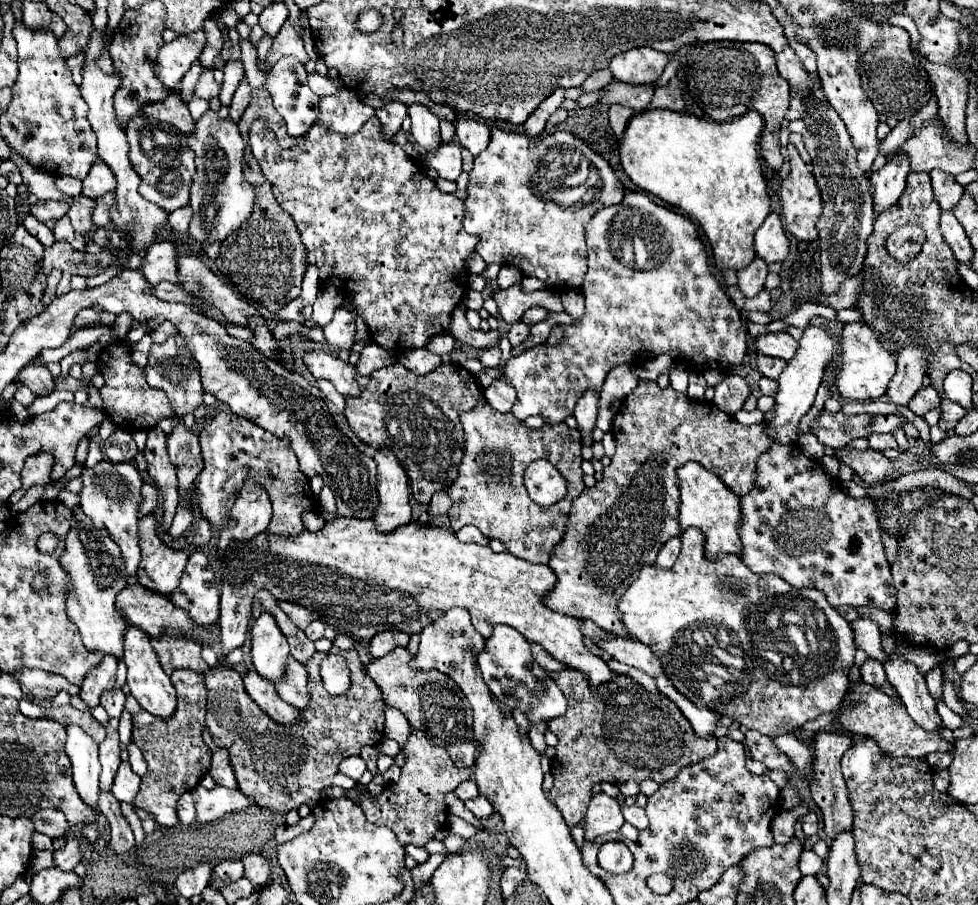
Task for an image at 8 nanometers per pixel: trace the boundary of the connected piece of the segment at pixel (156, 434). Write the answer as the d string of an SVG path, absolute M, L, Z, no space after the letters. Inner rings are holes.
M151 427L147 431L147 447L145 447L145 457L147 457L147 473L155 479L157 489L163 495L163 521L161 527L169 529L175 509L179 503L179 493L177 493L177 473L173 469L173 463L169 461L167 453L167 435L159 427Z

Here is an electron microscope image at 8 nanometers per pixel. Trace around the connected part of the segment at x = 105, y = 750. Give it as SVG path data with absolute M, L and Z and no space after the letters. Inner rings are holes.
M109 719L109 723L105 725L107 737L105 741L99 745L99 759L101 759L101 789L109 789L113 783L113 777L117 773L117 767L121 763L119 757L119 735L117 735L117 719Z

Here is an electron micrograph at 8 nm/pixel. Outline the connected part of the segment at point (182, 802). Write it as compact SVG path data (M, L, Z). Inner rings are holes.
M183 793L183 795L181 795L181 799L179 799L179 803L177 803L177 815L179 815L179 821L181 821L183 825L191 825L191 823L195 821L197 811L195 811L191 793Z

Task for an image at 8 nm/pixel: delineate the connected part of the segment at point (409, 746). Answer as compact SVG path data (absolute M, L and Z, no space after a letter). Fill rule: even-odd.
M411 731L407 737L401 753L405 755L405 765L401 767L401 777L397 783L391 783L385 787L381 797L369 799L359 795L357 791L347 791L347 797L357 801L361 809L365 811L365 817L375 823L375 825L385 825L389 827L401 845L415 845L415 847L425 847L435 831L445 827L447 821L447 805L445 805L445 795L449 791L455 791L459 783L469 779L469 769L459 769L453 765L453 759L449 757L447 749L433 745L425 733L421 731Z

